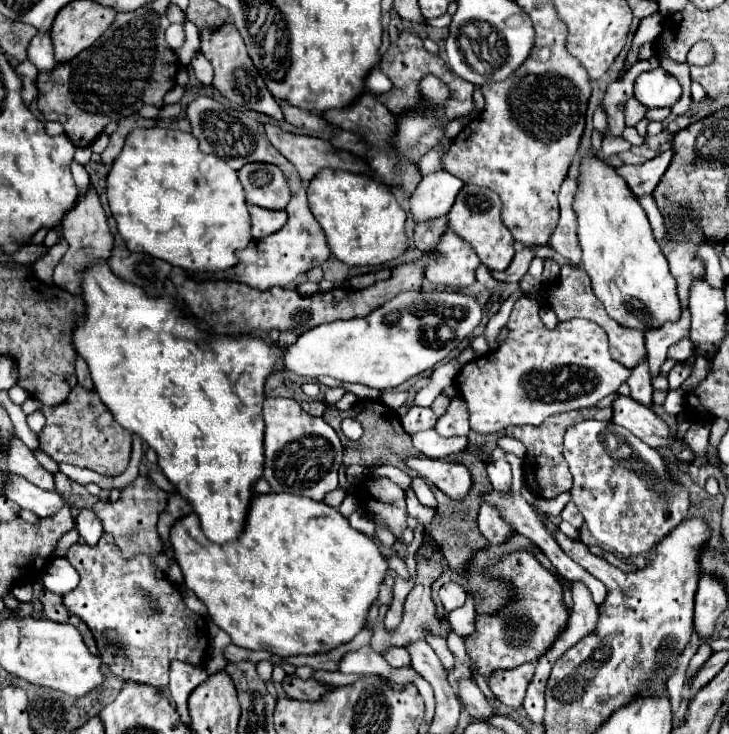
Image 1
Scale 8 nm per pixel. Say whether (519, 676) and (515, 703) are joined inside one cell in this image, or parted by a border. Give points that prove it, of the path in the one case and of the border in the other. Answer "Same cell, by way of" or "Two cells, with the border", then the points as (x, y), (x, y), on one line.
Same cell, by way of (518, 695)

